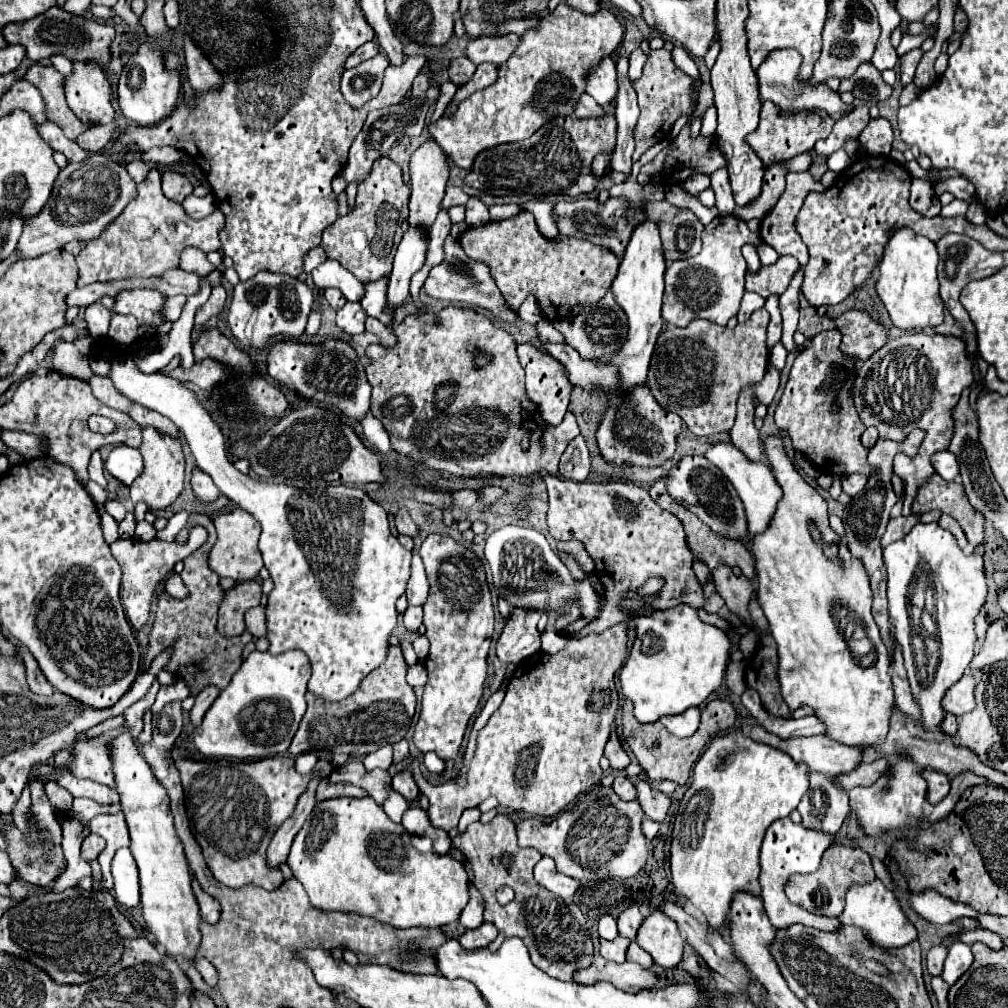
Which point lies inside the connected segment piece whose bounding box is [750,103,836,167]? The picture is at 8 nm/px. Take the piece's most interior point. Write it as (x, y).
(776, 139)

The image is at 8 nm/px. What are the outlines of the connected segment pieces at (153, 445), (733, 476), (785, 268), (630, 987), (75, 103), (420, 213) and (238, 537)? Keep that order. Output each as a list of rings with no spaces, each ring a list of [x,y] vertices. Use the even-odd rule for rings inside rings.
[[[146,427],[142,431],[140,451],[144,457],[144,471],[130,485],[130,499],[132,499],[132,503],[146,503],[150,511],[162,511],[168,505],[172,505],[182,491],[182,483],[184,483],[182,445],[180,445],[180,441],[174,441],[172,437],[160,433],[158,429]]]
[[[718,443],[714,445],[708,453],[706,459],[712,461],[734,485],[734,489],[738,491],[744,509],[746,509],[746,517],[748,517],[748,529],[750,529],[750,539],[758,533],[764,533],[774,517],[774,511],[778,507],[778,501],[782,499],[782,487],[778,485],[778,481],[774,481],[774,473],[768,467],[768,461],[748,461],[746,455],[742,455],[732,443]]]
[[[782,255],[774,265],[762,267],[756,275],[746,277],[746,291],[754,291],[762,297],[768,297],[772,293],[784,293],[788,289],[792,277],[798,271],[798,259],[790,255]]]
[[[608,961],[604,967],[590,965],[586,969],[574,971],[574,979],[578,983],[586,981],[608,981],[614,987],[626,993],[638,993],[638,989],[654,989],[656,987],[656,973],[652,969],[644,969],[638,963],[614,963]]]
[[[74,63],[74,73],[66,77],[66,99],[84,123],[106,125],[114,121],[112,85],[94,63]]]
[[[428,141],[422,147],[418,147],[418,151],[414,151],[414,155],[410,159],[410,177],[412,177],[412,183],[410,183],[412,197],[410,197],[408,223],[410,223],[412,229],[420,229],[420,231],[426,233],[430,229],[430,225],[436,221],[436,215],[442,207],[440,203],[444,199],[444,187],[446,187],[446,181],[448,181],[446,157],[434,141]]]
[[[234,509],[230,513],[222,513],[214,517],[214,525],[218,531],[218,541],[210,551],[210,567],[220,573],[220,577],[230,577],[234,581],[248,581],[254,579],[252,575],[258,575],[258,571],[264,567],[262,553],[258,549],[258,539],[260,539],[260,525],[250,513],[244,509]]]

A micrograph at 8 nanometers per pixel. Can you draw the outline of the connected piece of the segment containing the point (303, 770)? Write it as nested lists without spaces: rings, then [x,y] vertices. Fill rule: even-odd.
[[[312,751],[310,753],[302,753],[295,759],[295,769],[300,775],[308,775],[314,769],[316,763],[318,763],[318,757]]]

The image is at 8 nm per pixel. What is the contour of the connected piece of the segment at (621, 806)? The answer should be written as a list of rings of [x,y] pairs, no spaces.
[[[596,785],[572,809],[562,811],[550,821],[540,821],[538,817],[522,821],[516,827],[518,845],[534,847],[544,857],[552,857],[562,875],[582,883],[634,877],[648,857],[648,843],[640,829],[642,817],[644,811],[638,801],[622,801],[618,795],[614,797],[612,787]]]

